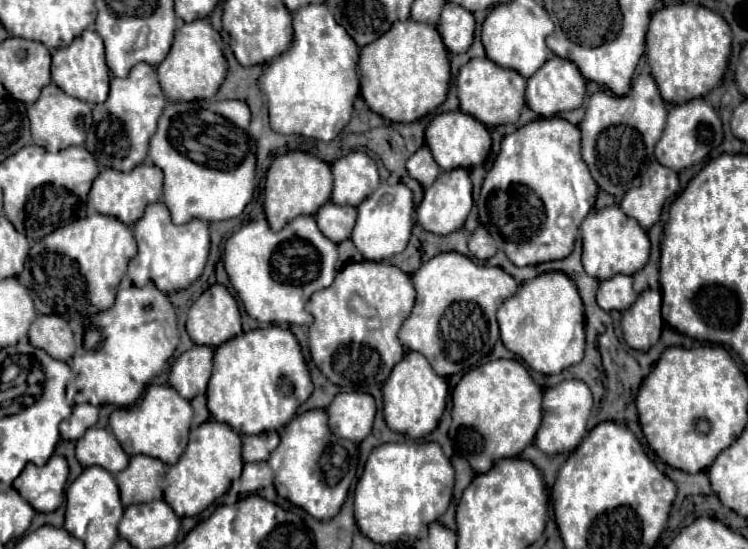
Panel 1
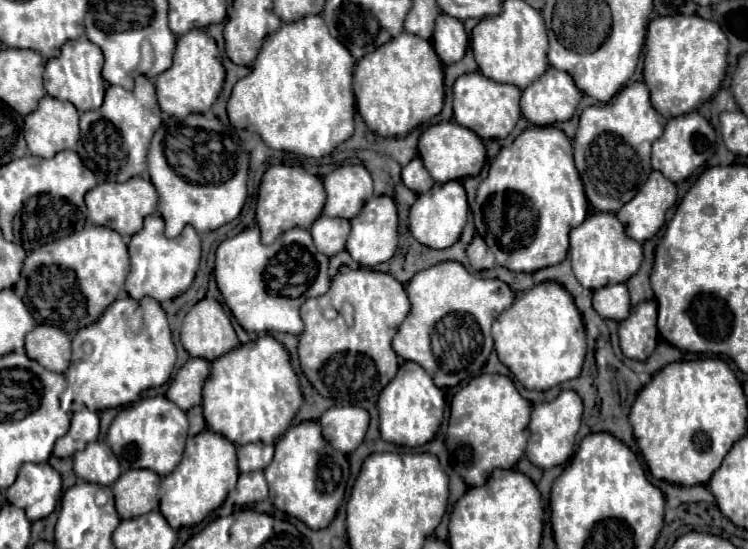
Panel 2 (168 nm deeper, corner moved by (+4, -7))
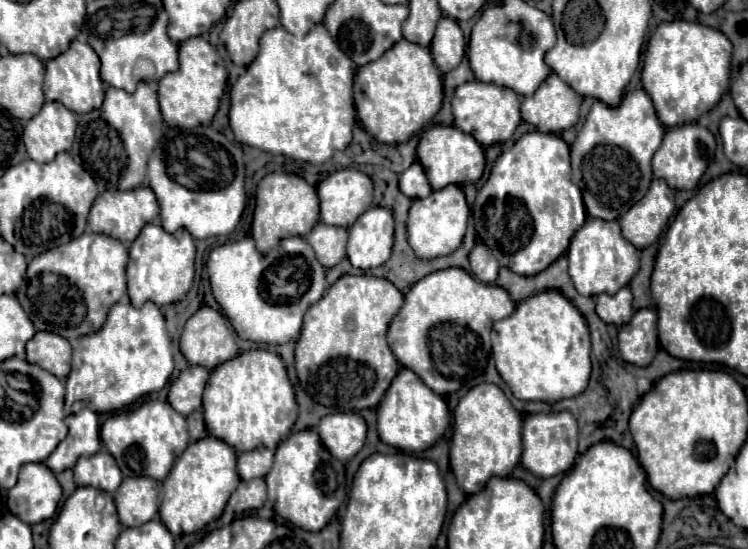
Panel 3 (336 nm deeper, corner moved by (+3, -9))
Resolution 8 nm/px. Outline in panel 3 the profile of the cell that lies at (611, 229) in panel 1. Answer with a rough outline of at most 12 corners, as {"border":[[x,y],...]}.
{"border":[[590,218],[568,246],[580,294],[616,294],[640,252],[616,220]]}

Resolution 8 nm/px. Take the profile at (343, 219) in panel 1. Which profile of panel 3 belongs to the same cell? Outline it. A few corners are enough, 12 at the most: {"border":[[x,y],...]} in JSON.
{"border":[[318,222],[306,236],[324,268],[346,254],[348,230]]}

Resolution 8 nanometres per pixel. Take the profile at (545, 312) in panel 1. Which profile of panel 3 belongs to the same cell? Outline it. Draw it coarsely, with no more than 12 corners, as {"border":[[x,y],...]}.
{"border":[[558,290],[492,326],[520,400],[558,402],[590,378],[590,332]]}

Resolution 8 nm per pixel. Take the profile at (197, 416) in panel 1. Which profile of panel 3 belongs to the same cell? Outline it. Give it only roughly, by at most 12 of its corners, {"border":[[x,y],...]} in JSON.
{"border":[[200,410],[192,412],[188,420],[190,442],[208,434]]}

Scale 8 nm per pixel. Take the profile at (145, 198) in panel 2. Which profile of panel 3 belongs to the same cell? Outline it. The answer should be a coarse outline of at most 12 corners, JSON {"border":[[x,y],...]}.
{"border":[[148,186],[106,190],[88,216],[92,232],[132,242],[158,220]]}

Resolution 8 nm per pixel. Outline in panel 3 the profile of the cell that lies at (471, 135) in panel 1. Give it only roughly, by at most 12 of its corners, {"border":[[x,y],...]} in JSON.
{"border":[[430,126],[418,162],[430,186],[478,182],[484,150],[456,126]]}

